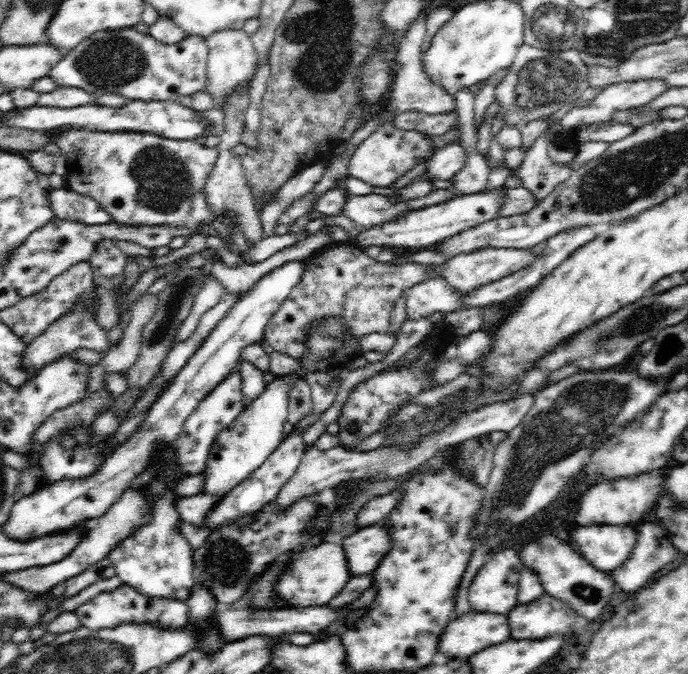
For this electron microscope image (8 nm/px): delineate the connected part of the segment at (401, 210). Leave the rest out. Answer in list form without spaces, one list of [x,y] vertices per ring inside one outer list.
[[[345,190],[345,199],[341,208],[342,216],[346,216],[350,220],[354,220],[357,225],[362,227],[369,227],[382,224],[386,221],[393,221],[398,215],[405,215],[406,209],[405,202],[400,204],[391,204],[387,201],[384,195],[370,193],[366,195],[354,195]]]

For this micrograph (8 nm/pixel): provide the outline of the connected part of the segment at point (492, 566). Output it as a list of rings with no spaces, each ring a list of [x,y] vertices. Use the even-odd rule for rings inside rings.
[[[514,550],[488,558],[468,586],[468,602],[476,613],[508,614],[516,607],[519,576],[524,570]]]

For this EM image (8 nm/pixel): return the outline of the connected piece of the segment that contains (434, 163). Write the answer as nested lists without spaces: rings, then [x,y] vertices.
[[[461,142],[448,144],[436,151],[424,162],[424,170],[421,174],[427,182],[438,182],[438,180],[450,180],[465,165],[465,154]]]

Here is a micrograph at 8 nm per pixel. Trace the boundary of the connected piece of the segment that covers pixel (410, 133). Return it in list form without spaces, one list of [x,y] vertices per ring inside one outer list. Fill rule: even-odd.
[[[392,122],[378,128],[351,155],[347,164],[350,176],[364,180],[373,187],[385,187],[406,174],[420,157],[428,155],[429,135],[415,130],[400,130]]]

